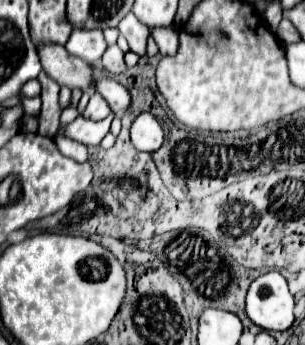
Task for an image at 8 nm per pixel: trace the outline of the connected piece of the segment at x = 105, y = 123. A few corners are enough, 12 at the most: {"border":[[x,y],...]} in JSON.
{"border":[[77,118],[57,134],[85,146],[99,146],[111,120]]}

